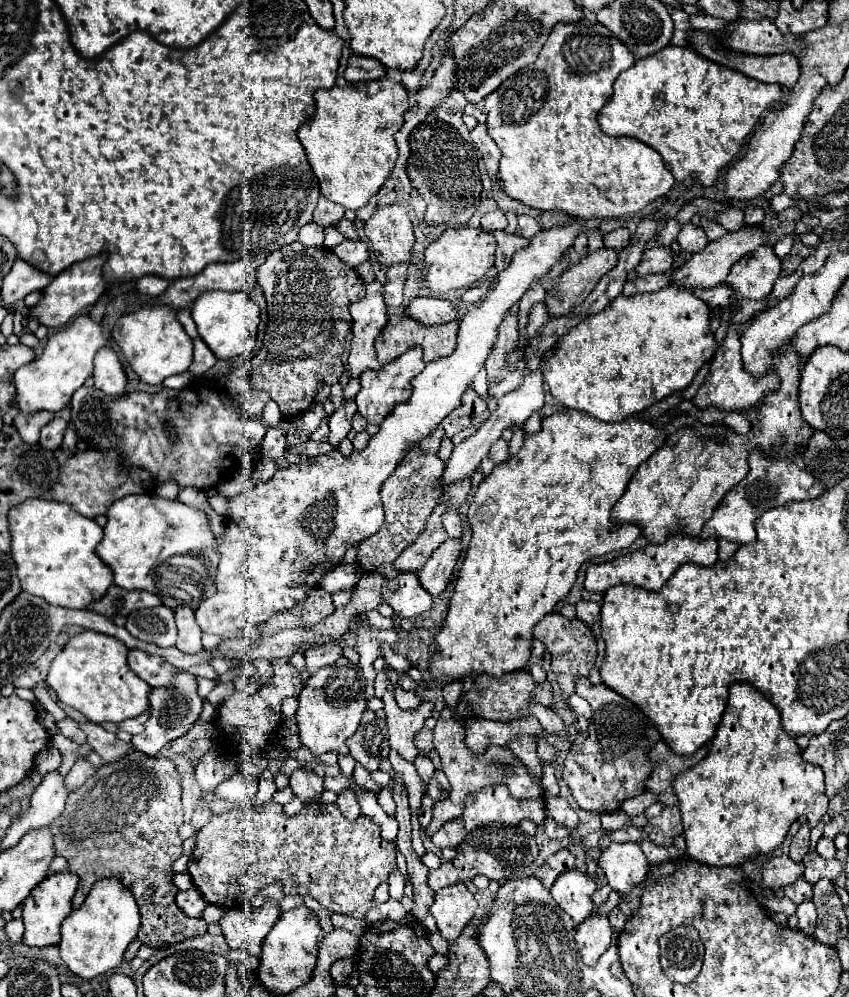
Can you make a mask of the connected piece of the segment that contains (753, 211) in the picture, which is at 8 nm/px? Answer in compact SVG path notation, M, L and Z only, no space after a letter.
M747 206L743 214L745 214L745 224L761 224L765 216L763 208L755 208L755 206Z

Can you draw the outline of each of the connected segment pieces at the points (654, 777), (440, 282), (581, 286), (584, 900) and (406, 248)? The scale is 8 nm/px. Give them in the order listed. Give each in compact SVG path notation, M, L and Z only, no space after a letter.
M661 740L657 742L651 752L649 752L649 760L657 762L657 766L651 770L649 778L645 780L645 788L653 794L657 794L659 802L665 806L677 806L677 798L671 790L673 778L677 774L681 774L687 768L693 768L697 762L701 762L707 756L707 748L699 748L695 754L691 756L677 756L669 750L669 746Z
M461 228L461 230L445 230L437 242L427 246L425 250L425 286L433 294L447 294L451 290L471 288L475 282L483 280L487 270L493 266L495 238L491 232L481 228Z
M601 248L571 266L545 296L545 306L551 318L567 316L575 304L581 304L595 288L597 280L617 264L617 252Z
M577 870L563 872L551 886L551 896L555 902L573 918L575 924L581 924L585 918L593 914L593 892L597 890L595 878L581 874Z
M401 204L377 210L365 222L365 236L371 240L375 258L383 266L407 262L413 256L413 228L407 210Z

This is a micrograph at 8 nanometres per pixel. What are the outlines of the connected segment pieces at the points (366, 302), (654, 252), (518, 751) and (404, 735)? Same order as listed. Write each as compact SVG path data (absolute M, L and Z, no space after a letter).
M373 280L365 284L367 294L361 302L349 306L353 316L353 340L349 352L349 374L359 378L365 370L379 370L381 364L375 356L375 338L387 324L387 306L383 302L383 284Z
M651 248L643 252L643 260L637 264L635 272L637 276L647 274L665 274L673 268L673 256L669 254L669 248Z
M517 736L515 740L511 740L511 744L507 744L507 748L513 752L513 756L521 762L521 766L525 766L527 774L541 786L541 776L543 776L543 766L535 754L537 740L535 736Z
M389 684L383 694L383 710L387 714L389 726L389 744L395 748L407 762L417 758L417 746L413 744L415 734L423 728L425 720L433 714L433 702L421 702L415 710L401 710L393 694L395 686Z

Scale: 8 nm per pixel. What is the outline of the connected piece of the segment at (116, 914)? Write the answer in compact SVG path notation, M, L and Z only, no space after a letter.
M105 878L91 888L81 908L73 910L61 926L61 942L59 952L67 968L83 978L93 980L113 968L117 968L123 960L123 952L137 938L139 930L139 908L131 892L115 878Z

